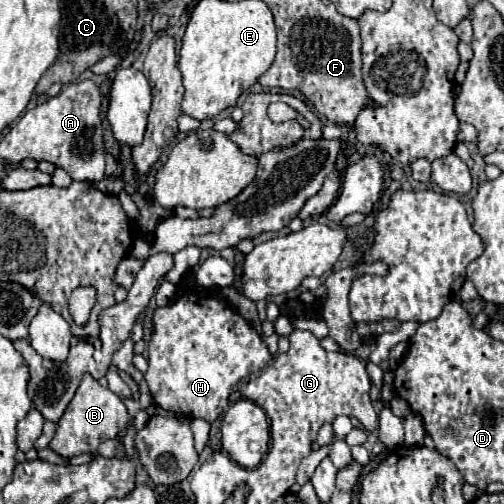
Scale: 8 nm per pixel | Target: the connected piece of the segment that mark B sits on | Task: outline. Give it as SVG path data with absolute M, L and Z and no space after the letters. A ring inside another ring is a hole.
M89 374L83 376L73 400L69 402L65 414L61 416L59 424L57 424L57 432L53 436L53 440L49 442L49 448L55 450L59 456L63 458L73 458L79 454L93 454L97 452L99 444L115 438L119 434L119 430L123 430L129 422L129 414L125 404L121 402L119 396L115 396L109 388L103 388L95 378L91 378Z

